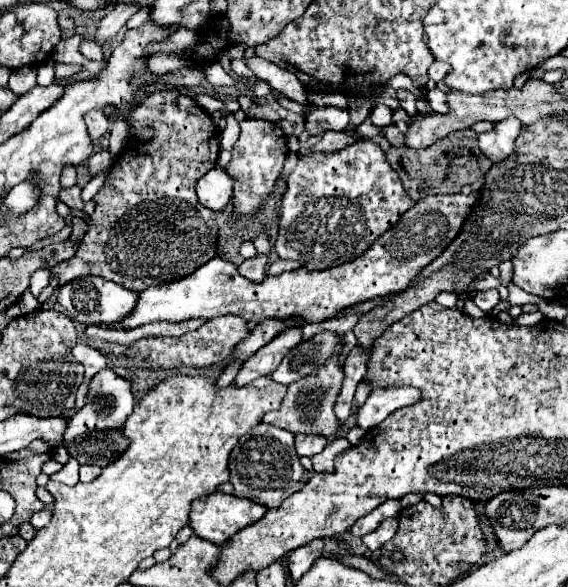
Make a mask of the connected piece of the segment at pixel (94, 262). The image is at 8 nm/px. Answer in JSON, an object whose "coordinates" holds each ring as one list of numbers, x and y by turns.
{"coordinates":[[177,89,155,91,133,107,129,113,129,123,133,129,153,127,155,135,145,143,139,139,127,141,123,151,113,159,113,167,103,187,93,197,95,211,91,213,87,235,83,237,81,247,69,261,63,261,51,269,51,273,59,277,59,285,65,285,81,275,99,275,135,293,141,293,149,285,163,285,183,279,215,257,219,231,215,213,199,205,195,195,197,179,213,169,217,161,217,135,209,133,209,129,215,127,209,119,209,113,191,103,191,99,181,95]]}

